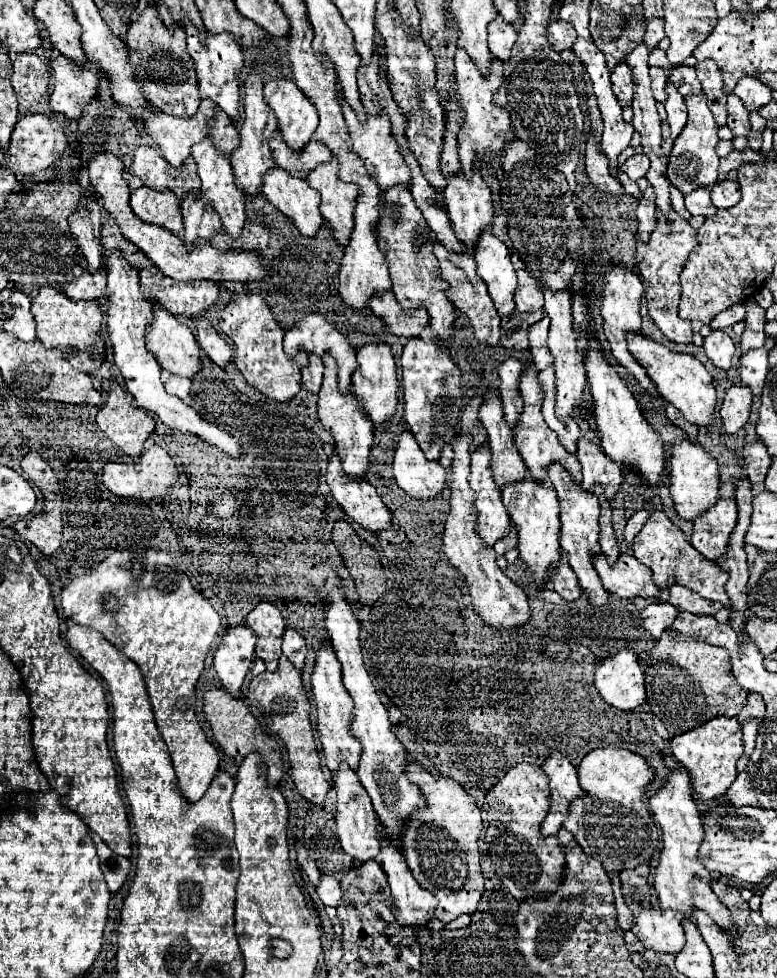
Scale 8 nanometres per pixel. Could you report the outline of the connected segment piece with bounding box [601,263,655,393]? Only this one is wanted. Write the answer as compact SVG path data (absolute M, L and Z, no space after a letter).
M613 263L607 267L603 281L605 281L605 285L603 285L603 297L601 297L601 317L603 317L603 333L611 345L611 351L615 355L617 363L623 365L641 383L643 389L647 389L649 393L655 393L655 385L647 377L645 369L627 351L627 339L625 339L625 331L641 331L639 301L643 295L643 283L639 281L639 277L633 271L625 269L623 265L613 265Z

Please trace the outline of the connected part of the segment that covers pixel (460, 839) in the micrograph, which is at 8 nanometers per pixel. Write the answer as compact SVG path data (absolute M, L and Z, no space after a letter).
M409 763L409 779L421 789L427 799L427 809L415 811L401 835L403 855L413 877L439 899L435 917L443 923L477 911L477 903L483 893L483 873L479 867L479 837L481 837L481 811L473 797L463 791L453 779L435 777L419 763Z

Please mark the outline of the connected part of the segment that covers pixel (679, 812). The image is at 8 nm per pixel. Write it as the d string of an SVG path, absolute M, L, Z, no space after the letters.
M669 771L663 789L657 795L653 795L649 801L653 815L663 831L663 851L655 871L655 889L659 895L659 905L661 909L675 911L679 919L693 919L693 911L701 909L713 919L717 927L721 927L721 931L729 933L731 937L737 937L731 913L713 893L711 889L713 877L709 871L705 871L705 867L699 861L699 845L703 841L703 821L701 821L701 813L697 811L691 799L691 793L693 787L689 781L689 773Z

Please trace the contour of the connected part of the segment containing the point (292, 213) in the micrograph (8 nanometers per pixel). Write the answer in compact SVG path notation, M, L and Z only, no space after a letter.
M279 167L271 169L263 177L263 197L277 207L305 237L315 237L323 217L319 213L319 195L303 179L291 177Z

